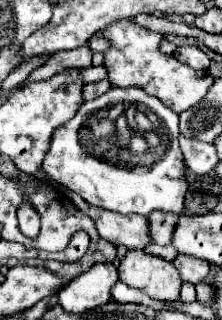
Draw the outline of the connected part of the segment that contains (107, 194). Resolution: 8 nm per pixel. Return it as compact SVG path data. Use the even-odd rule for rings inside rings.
M116 87L92 101L86 101L74 119L56 129L50 151L44 159L44 173L48 173L48 177L58 181L60 185L76 191L90 205L104 207L108 211L124 215L138 213L144 217L152 211L184 215L184 193L188 191L188 179L184 173L184 157L178 147L178 137L178 115L170 111L160 99L148 95L140 87ZM118 103L130 103L134 107L150 109L162 121L166 137L162 139L162 143L158 143L158 147L154 147L154 159L144 159L148 155L142 155L142 159L112 159L112 137L108 137L106 131L100 133L98 125L104 125L104 117L108 117L108 113L104 111Z

